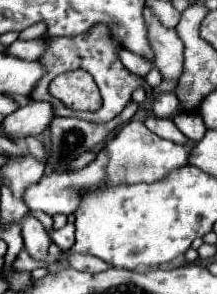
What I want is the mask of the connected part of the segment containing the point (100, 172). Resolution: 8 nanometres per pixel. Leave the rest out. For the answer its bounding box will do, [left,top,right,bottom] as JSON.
[25,119,193,217]

